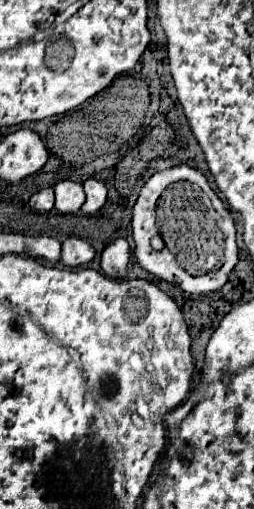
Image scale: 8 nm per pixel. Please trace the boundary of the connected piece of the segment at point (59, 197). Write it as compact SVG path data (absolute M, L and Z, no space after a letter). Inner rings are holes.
M60 181L54 187L56 191L56 209L60 213L76 213L84 203L84 189L74 181Z

